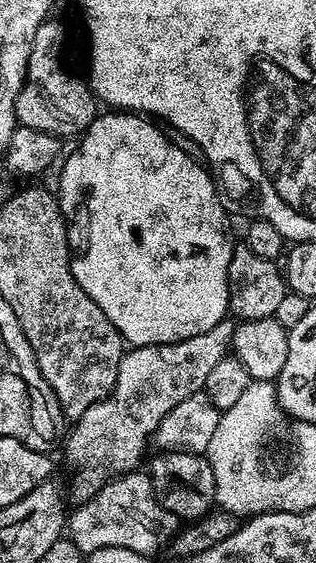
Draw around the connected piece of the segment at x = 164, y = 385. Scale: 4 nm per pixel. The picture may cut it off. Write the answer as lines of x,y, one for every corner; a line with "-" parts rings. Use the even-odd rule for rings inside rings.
228,317
222,319
208,332
197,334
185,341
158,343
153,346
134,346
124,352
118,365
117,381
113,390
106,398
85,409
85,413
74,422
72,433
70,430
65,439
67,459
73,466
78,466
71,483
71,495
69,491
70,500
72,497
74,504
78,505
91,499
115,475
127,474
142,464
140,461
145,453
144,448
147,443
149,445
149,440
159,428
160,421
182,401
198,394
206,386
210,370
217,365
219,360
223,359
224,355
228,354
236,326
236,320

